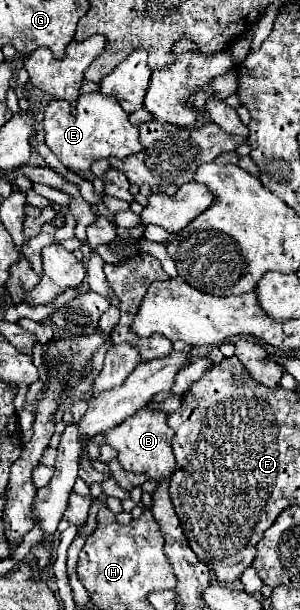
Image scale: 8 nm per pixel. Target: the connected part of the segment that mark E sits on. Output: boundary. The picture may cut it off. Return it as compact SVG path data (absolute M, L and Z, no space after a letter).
M101 93L81 95L79 109L73 113L69 103L55 99L45 109L45 143L59 157L59 161L73 173L87 173L97 159L125 159L141 151L139 127L129 123L129 115L121 109L119 101Z

